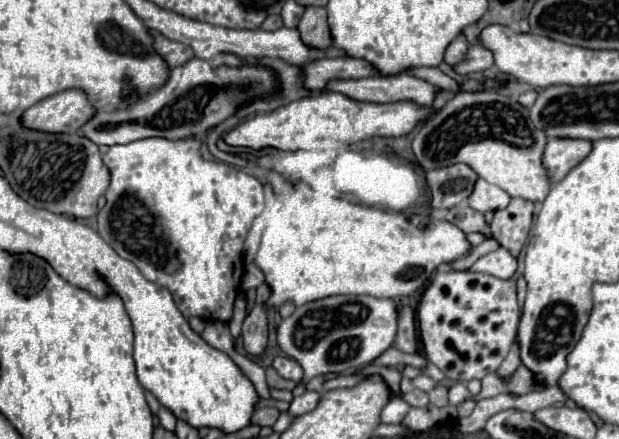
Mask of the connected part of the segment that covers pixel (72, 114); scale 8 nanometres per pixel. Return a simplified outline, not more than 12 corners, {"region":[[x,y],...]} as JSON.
{"region":[[83,90],[53,94],[23,114],[43,132],[79,132],[95,116]]}

